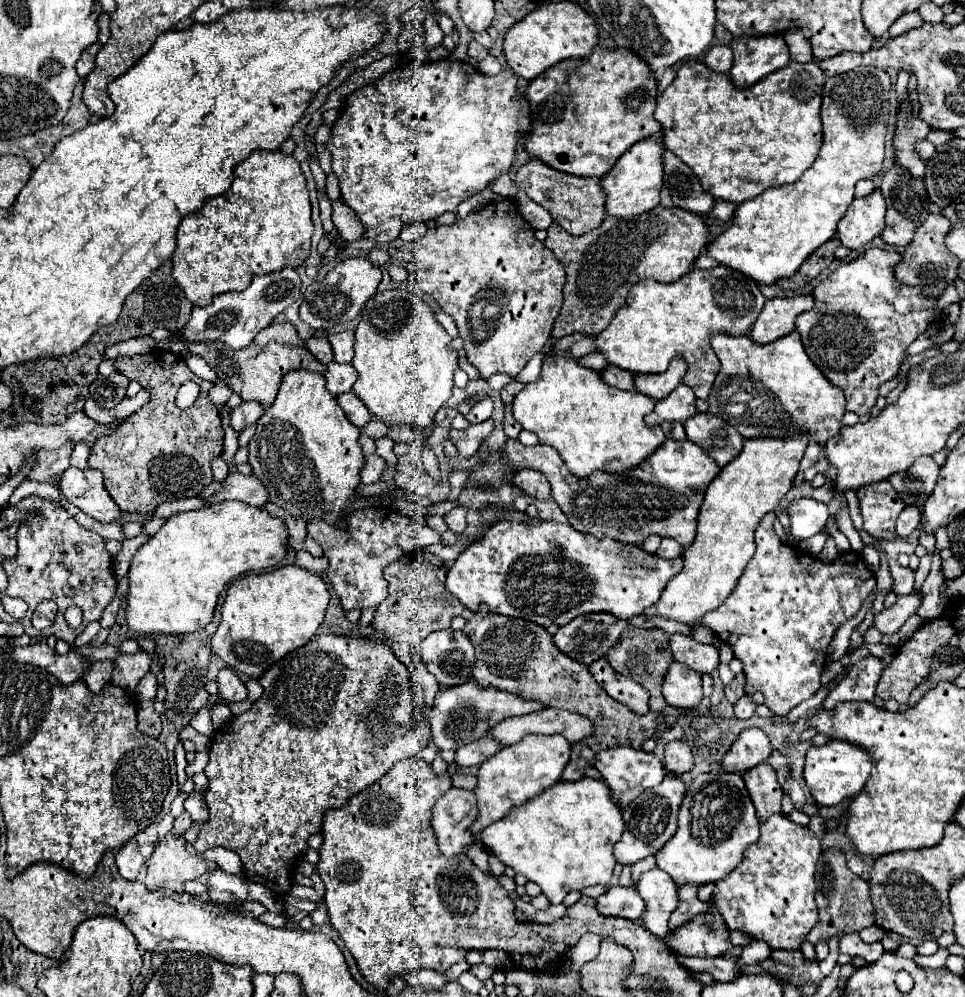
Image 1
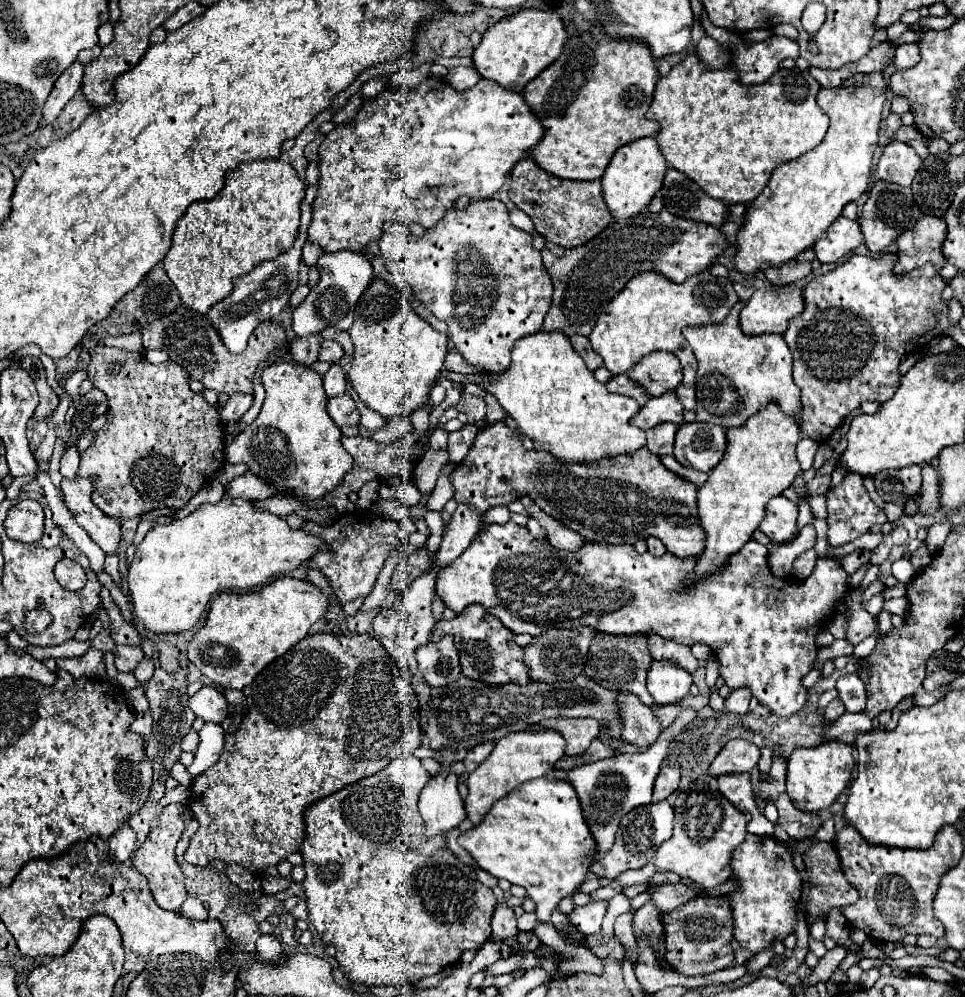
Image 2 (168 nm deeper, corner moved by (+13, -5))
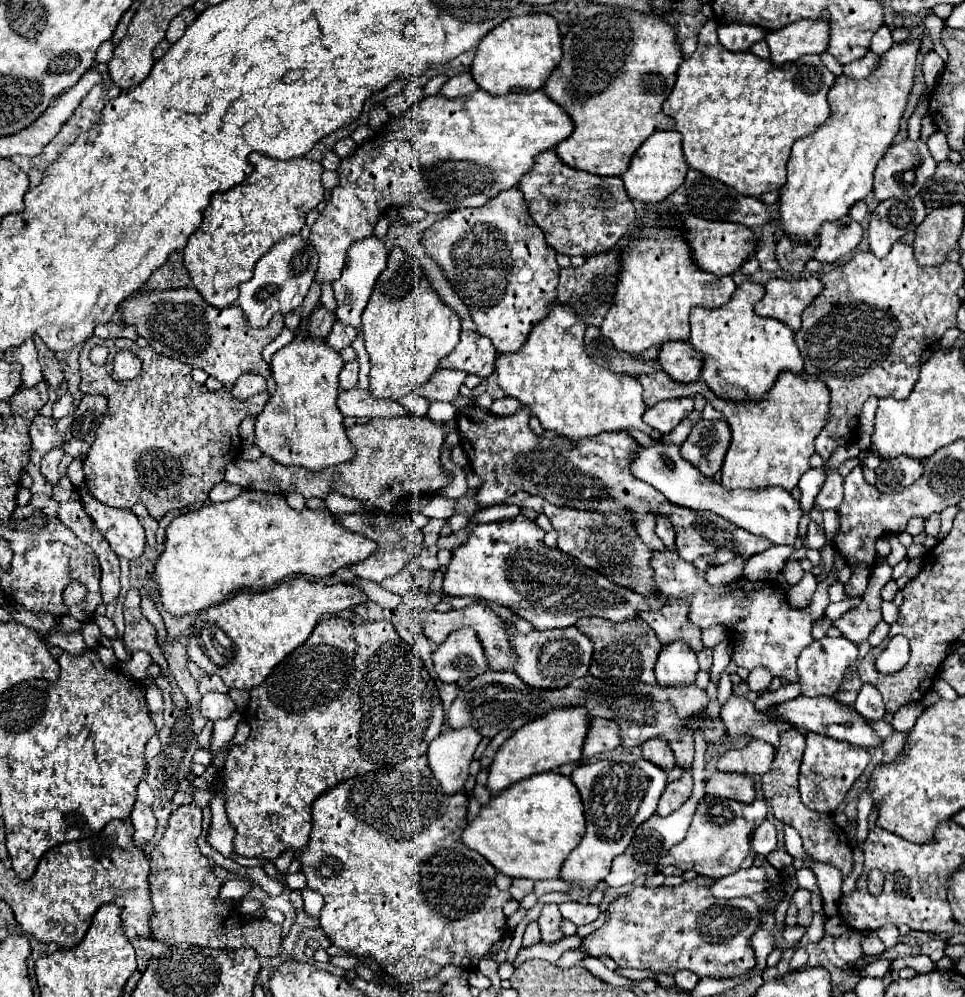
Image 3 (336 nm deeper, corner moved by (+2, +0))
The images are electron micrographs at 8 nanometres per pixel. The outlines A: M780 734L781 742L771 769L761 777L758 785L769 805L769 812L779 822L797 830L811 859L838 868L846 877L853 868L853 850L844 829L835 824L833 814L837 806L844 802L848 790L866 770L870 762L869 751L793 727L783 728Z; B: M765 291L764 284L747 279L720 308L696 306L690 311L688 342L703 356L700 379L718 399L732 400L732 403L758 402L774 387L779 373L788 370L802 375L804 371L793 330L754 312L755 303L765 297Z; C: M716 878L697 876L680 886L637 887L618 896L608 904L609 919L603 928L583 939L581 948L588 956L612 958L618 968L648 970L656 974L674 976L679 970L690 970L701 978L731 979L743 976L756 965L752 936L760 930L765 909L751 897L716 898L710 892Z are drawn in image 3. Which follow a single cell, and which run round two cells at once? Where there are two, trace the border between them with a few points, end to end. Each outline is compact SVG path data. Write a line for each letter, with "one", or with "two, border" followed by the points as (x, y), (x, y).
A: two, border (804, 732), (805, 746), (800, 761), (797, 781), (799, 799), (815, 811), (832, 814)
B: one
C: one

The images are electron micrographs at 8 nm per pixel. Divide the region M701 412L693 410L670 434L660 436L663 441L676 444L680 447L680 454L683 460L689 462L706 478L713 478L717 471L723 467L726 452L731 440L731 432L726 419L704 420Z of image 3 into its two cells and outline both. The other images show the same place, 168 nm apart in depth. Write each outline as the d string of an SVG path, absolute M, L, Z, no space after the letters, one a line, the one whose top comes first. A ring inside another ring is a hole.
M693 410L683 421L672 431L670 434L660 436L663 441L667 441L671 444L681 447L686 438L689 437L691 429L697 424L698 420L701 420L701 412Z
M701 418L681 445L680 454L683 460L698 468L706 478L713 478L723 467L730 440L731 432L726 419Z

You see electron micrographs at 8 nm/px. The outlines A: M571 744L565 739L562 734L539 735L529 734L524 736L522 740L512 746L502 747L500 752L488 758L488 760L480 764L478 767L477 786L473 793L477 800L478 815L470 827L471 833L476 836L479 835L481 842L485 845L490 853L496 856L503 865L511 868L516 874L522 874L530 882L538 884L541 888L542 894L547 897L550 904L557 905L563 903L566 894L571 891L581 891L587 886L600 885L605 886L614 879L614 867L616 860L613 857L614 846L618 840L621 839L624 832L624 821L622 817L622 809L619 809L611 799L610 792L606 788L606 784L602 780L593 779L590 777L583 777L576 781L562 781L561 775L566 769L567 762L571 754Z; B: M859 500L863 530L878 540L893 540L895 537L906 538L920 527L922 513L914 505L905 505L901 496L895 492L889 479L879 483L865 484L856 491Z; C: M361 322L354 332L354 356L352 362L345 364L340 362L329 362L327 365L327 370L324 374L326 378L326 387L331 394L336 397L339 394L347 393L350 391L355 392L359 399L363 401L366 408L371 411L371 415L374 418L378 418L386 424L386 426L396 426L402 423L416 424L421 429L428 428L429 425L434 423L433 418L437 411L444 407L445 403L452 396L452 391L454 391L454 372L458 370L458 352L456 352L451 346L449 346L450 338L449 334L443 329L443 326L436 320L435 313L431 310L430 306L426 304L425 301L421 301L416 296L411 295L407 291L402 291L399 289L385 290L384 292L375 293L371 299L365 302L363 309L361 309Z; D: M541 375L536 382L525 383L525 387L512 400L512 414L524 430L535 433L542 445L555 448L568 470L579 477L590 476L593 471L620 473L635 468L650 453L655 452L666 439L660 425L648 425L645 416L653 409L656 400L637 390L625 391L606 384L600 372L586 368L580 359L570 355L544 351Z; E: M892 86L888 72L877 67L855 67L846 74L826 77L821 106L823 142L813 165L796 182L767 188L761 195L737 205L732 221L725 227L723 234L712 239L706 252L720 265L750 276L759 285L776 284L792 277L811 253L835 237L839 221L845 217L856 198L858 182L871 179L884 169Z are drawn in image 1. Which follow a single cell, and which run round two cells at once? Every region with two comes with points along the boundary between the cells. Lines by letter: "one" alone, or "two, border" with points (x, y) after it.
A: two, border (560, 780), (549, 785), (527, 801), (514, 806), (505, 815), (484, 827), (477, 834)
B: two, border (906, 505), (895, 520), (895, 533), (897, 536)
C: two, border (349, 363), (357, 374), (351, 387), (352, 390)
D: one
E: one

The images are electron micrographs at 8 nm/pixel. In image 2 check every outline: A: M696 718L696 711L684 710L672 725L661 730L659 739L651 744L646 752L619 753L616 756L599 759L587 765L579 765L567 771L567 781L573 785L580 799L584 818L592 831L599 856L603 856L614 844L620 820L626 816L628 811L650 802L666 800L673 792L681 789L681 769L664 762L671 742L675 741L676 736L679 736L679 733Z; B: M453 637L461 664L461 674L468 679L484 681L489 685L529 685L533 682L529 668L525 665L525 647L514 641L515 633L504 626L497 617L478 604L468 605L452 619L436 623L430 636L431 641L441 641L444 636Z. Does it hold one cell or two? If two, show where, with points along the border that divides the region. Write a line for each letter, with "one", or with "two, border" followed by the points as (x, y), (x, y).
A: two, border (664, 763), (659, 767), (653, 781), (652, 801)
B: one

